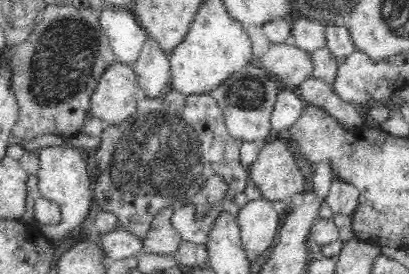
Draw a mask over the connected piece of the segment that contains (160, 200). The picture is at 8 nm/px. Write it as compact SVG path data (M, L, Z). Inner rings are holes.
M169 89L159 96L147 96L141 94L137 100L136 112L115 126L111 126L111 132L103 132L103 144L109 144L109 164L107 172L99 172L99 178L93 186L97 186L95 200L103 211L112 212L121 227L129 232L143 237L150 227L152 218L165 207L176 207L185 197L193 196L204 190L208 181L215 176L223 177L227 182L229 190L221 200L211 203L203 216L197 217L174 210L170 221L175 230L179 231L181 238L197 244L206 245L206 234L210 225L221 211L237 212L237 205L233 198L243 193L247 181L249 181L249 170L241 164L240 147L242 141L231 136L226 130L225 120L221 108L209 93L183 93L177 89Z

